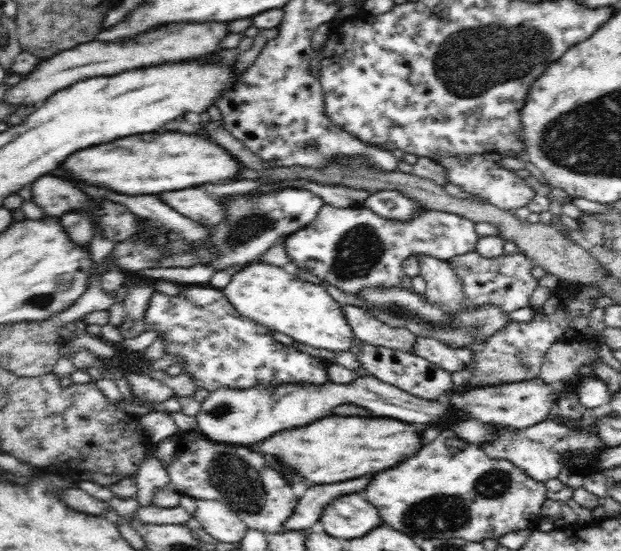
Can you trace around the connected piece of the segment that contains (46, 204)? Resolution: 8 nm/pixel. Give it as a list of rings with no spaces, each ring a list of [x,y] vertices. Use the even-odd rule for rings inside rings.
[[[43,175],[35,181],[35,193],[33,201],[47,213],[53,217],[61,217],[67,207],[69,209],[77,209],[83,207],[87,203],[91,203],[89,199],[83,199],[83,193],[73,187],[71,181],[53,177],[53,175]]]

